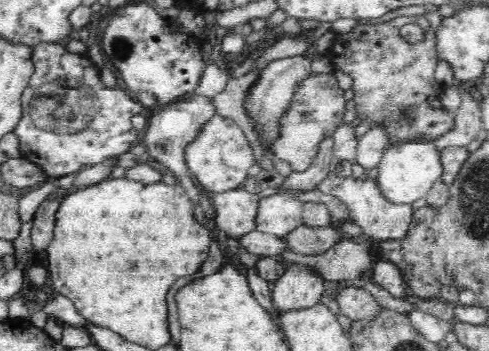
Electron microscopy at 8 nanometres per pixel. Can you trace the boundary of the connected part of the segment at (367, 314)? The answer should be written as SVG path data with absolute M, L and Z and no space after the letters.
M343 286L338 288L335 302L339 310L347 318L371 318L381 307L378 306L375 298L363 288L357 286Z

